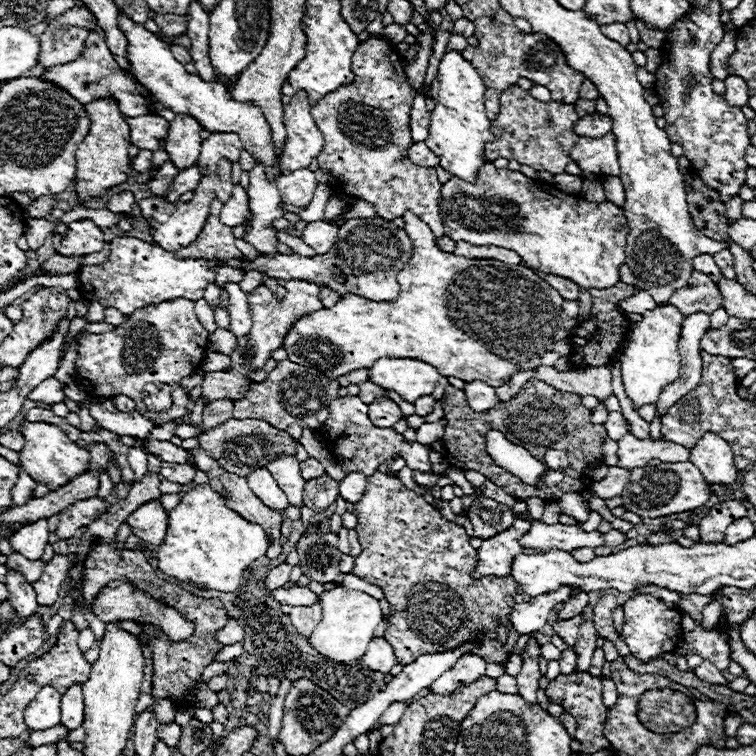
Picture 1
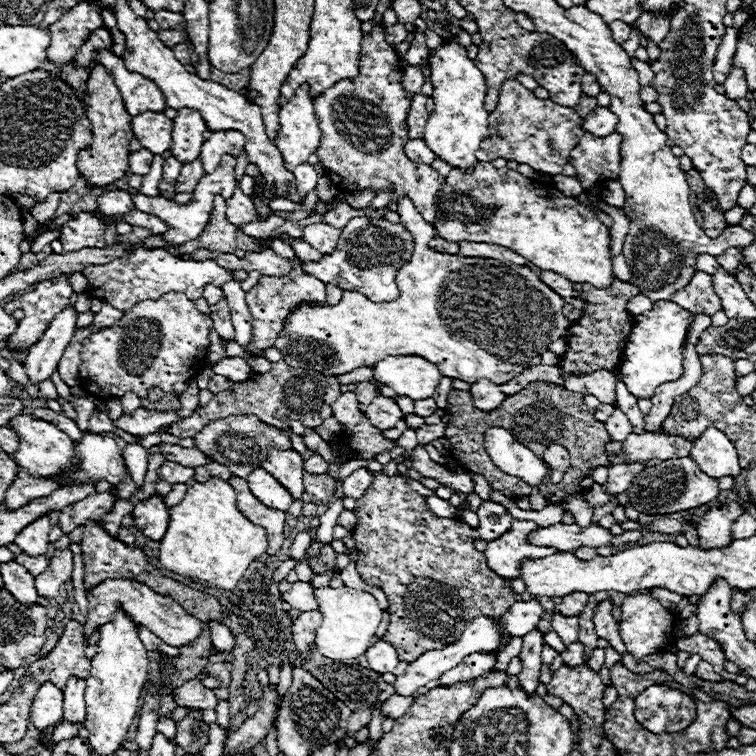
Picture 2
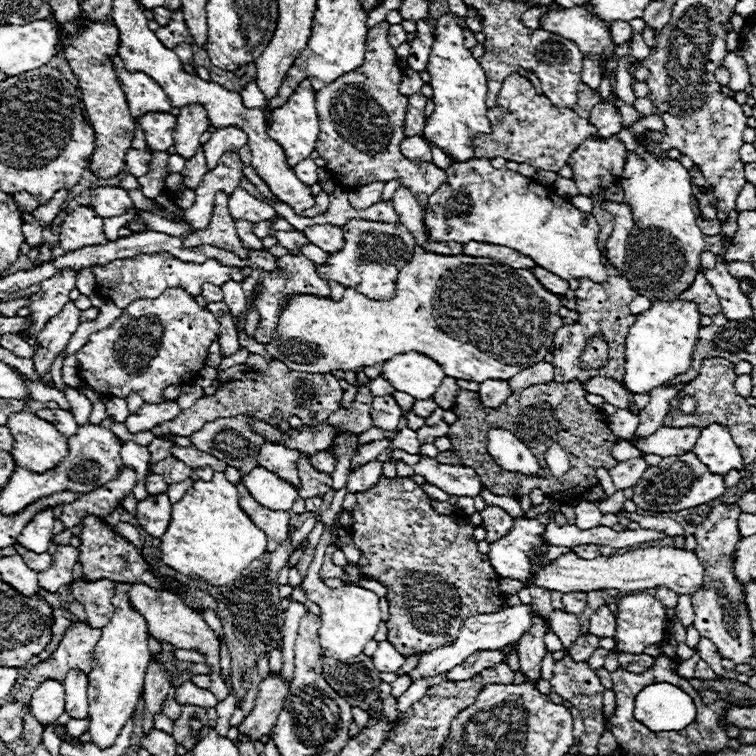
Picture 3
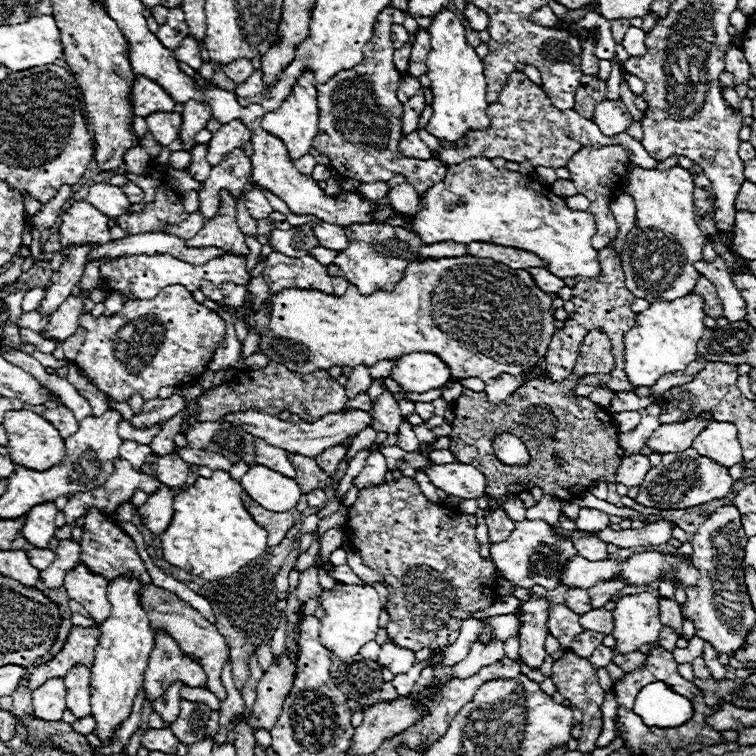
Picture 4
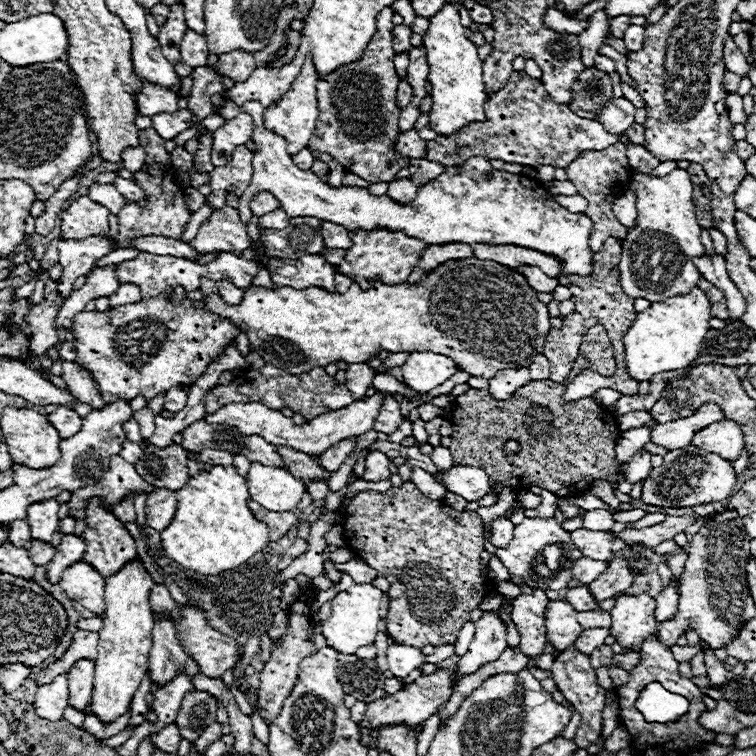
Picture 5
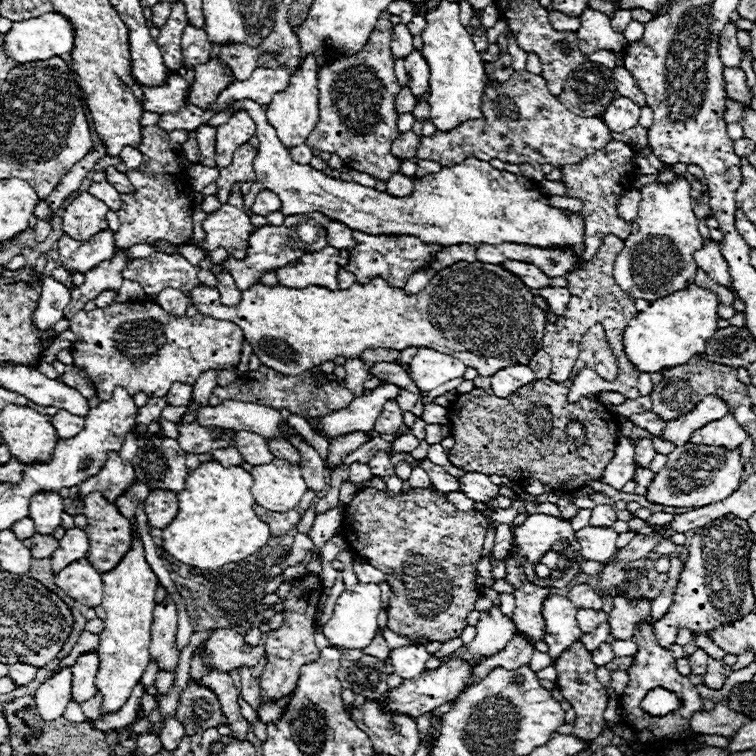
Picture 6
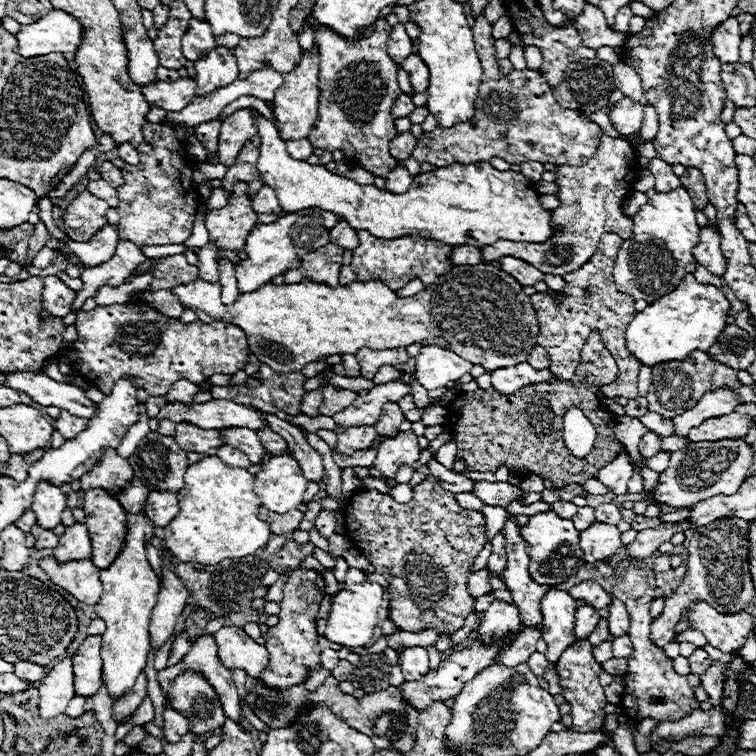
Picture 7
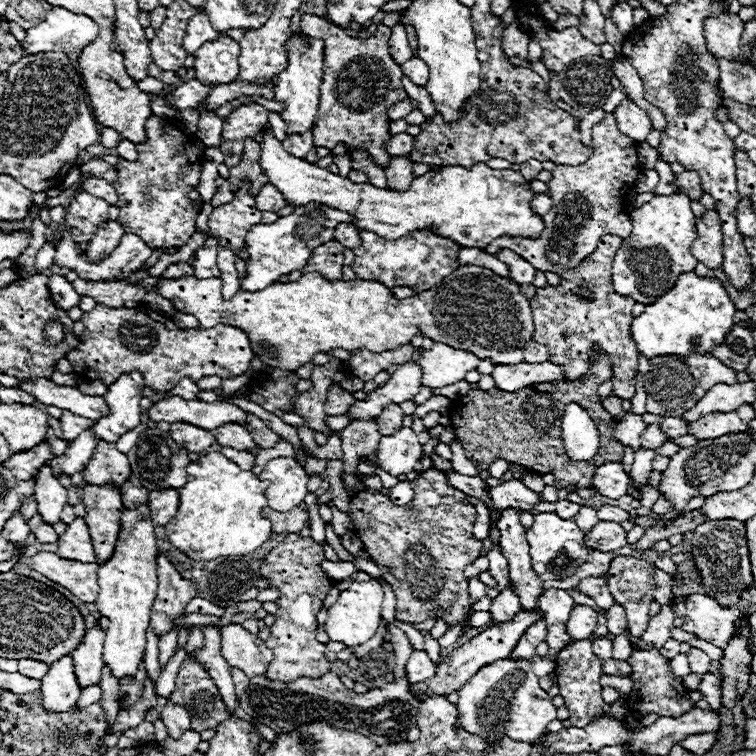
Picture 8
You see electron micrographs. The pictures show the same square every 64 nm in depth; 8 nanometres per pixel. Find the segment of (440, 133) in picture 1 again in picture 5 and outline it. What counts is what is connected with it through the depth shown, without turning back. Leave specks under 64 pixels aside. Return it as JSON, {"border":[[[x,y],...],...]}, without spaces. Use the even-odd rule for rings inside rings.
{"border":[[[446,4],[436,16],[430,18],[430,28],[424,34],[424,44],[428,50],[428,80],[432,84],[432,108],[430,108],[430,128],[440,136],[450,136],[472,122],[486,122],[484,104],[488,100],[486,84],[482,80],[482,60],[476,46],[466,38],[466,28],[460,24],[460,14],[456,6]]]}

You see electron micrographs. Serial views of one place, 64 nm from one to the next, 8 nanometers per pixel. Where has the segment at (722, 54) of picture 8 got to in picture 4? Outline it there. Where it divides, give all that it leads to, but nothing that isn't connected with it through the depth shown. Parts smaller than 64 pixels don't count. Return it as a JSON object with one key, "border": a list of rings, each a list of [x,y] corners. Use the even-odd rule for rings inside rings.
{"border":[[[730,46],[728,54],[726,54],[726,72],[730,72],[734,76],[734,84],[742,84],[750,80],[750,66],[742,54],[740,48]]]}

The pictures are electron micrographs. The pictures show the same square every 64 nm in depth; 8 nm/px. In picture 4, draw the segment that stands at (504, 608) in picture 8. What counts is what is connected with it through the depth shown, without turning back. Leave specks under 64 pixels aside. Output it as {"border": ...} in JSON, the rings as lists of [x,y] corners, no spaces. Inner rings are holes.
{"border":[[[492,642],[492,646],[472,646],[468,658],[464,662],[458,662],[452,666],[452,678],[470,678],[478,674],[482,666],[490,666],[494,662],[500,662],[504,658],[504,644]]]}

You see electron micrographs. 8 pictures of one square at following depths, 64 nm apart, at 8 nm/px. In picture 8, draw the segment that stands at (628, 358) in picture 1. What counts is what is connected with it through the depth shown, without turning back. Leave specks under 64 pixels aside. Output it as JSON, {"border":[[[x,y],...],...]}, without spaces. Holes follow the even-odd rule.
{"border":[[[686,272],[668,294],[654,304],[648,304],[646,310],[632,320],[630,334],[636,350],[646,358],[670,354],[684,358],[684,354],[692,352],[706,354],[712,346],[724,342],[724,334],[734,326],[734,314],[736,308],[716,278],[698,278],[694,272]]]}

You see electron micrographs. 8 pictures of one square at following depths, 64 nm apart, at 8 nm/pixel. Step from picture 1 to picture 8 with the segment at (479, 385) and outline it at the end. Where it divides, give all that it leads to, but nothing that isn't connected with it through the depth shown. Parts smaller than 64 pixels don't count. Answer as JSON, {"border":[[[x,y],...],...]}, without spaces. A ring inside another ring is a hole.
{"border":[[[552,362],[544,364],[514,364],[514,366],[494,366],[492,372],[494,384],[498,390],[504,392],[516,392],[520,388],[540,384],[540,382],[554,382],[554,380],[564,380],[564,374],[560,366]]]}

